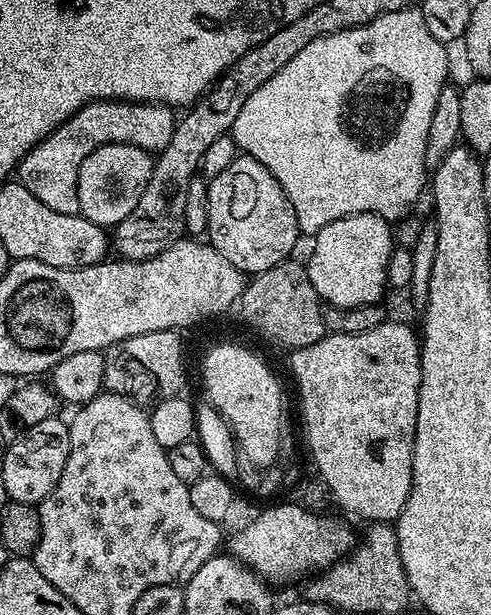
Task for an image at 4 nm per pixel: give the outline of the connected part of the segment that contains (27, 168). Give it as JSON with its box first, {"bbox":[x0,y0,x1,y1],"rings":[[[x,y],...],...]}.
{"bbox":[17,100,176,215],"rings":[[[95,100],[77,110],[77,114],[57,126],[53,134],[24,154],[17,169],[18,183],[41,198],[49,210],[57,210],[57,214],[80,215],[77,174],[81,174],[81,162],[85,162],[93,150],[106,144],[128,144],[157,154],[169,146],[176,123],[176,109],[167,104],[142,104],[139,100]]]}

